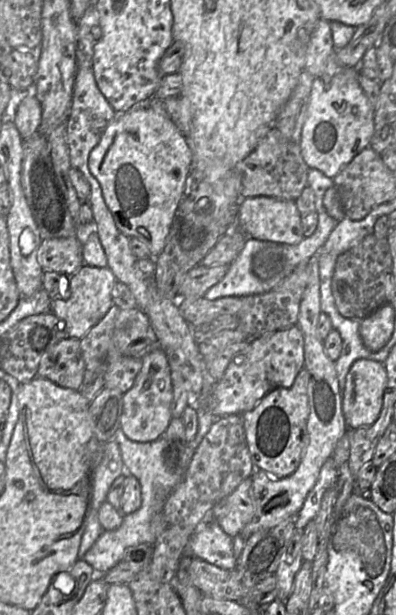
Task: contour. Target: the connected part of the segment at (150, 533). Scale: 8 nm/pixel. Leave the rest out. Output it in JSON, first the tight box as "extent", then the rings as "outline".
{"extent":[83,428,187,574],"outline":[[[119,428],[115,432],[112,440],[116,441],[119,445],[126,473],[136,477],[136,479],[139,481],[141,485],[142,503],[141,506],[136,511],[123,516],[122,524],[117,529],[111,531],[103,530],[102,534],[97,539],[97,541],[84,555],[83,559],[93,567],[96,574],[104,574],[108,572],[112,567],[114,567],[122,559],[123,554],[127,548],[139,544],[154,545],[157,536],[165,528],[165,522],[162,517],[163,506],[170,493],[179,484],[179,482],[182,481],[184,477],[184,472],[187,468],[187,465],[183,463],[182,459],[182,462],[177,465],[175,471],[169,472],[169,469],[165,465],[163,458],[163,449],[165,447],[165,440],[163,436],[152,442],[135,442],[130,440],[124,434],[123,430]]]}

